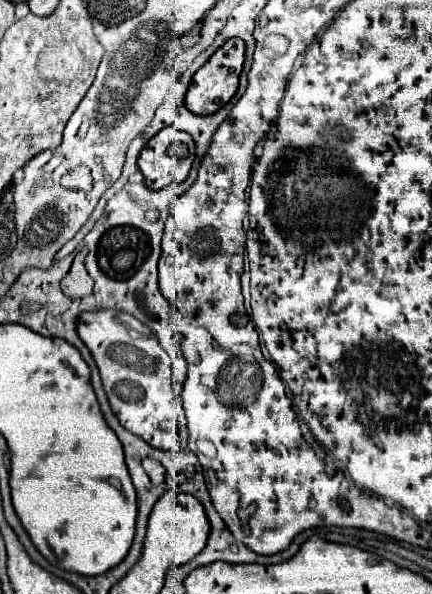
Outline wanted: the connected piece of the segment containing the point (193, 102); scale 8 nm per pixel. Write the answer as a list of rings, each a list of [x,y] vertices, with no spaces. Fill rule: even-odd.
[[[228,39],[210,57],[210,61],[194,73],[190,89],[186,93],[186,107],[196,115],[212,115],[218,109],[222,109],[238,91],[238,77],[240,77],[242,65],[244,65],[244,41],[242,39]]]

